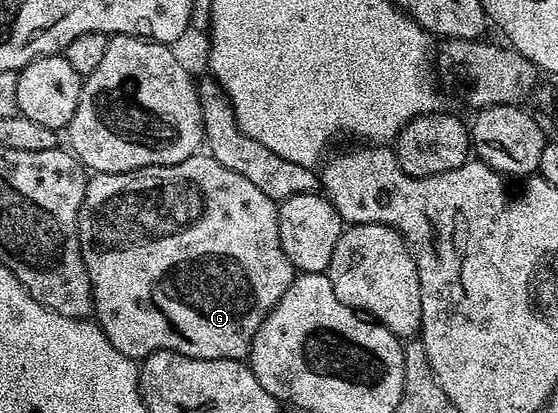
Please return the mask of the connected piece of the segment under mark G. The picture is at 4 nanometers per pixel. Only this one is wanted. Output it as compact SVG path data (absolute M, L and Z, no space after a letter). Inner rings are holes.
M194 155L177 165L152 165L122 173L93 173L85 182L85 194L77 220L77 238L89 282L93 284L95 321L107 335L111 347L134 359L144 359L164 349L195 359L240 361L248 358L249 348L253 346L259 327L267 314L277 306L295 276L291 259L287 259L283 243L279 241L277 207L278 202L263 195L255 183L243 179L243 175L235 175L235 171L223 167L223 163L208 155Z

